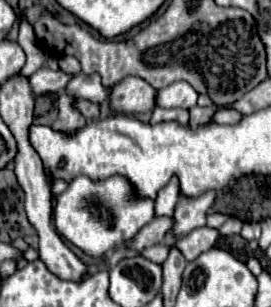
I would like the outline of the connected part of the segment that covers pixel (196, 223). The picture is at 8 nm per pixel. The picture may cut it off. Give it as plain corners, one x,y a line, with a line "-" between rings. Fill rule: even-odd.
215,192
203,194
201,198
181,198
173,212
173,228
171,234
181,240
191,230
205,226
207,222
207,210
215,200

